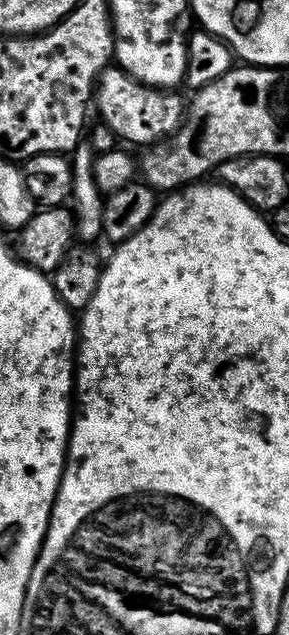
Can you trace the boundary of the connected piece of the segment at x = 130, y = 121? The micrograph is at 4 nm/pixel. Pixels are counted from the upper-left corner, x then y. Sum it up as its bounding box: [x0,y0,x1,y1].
[91,64,187,148]

